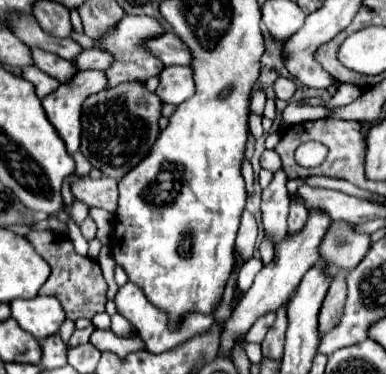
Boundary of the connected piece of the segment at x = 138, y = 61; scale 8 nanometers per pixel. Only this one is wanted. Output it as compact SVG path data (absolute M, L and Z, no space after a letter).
M124 16L118 24L108 28L96 40L100 50L112 54L112 64L104 70L106 78L108 78L106 88L114 88L122 82L146 82L150 76L160 74L160 68L164 68L164 64L160 64L160 60L156 60L154 56L148 56L148 52L144 52L144 48L140 48L140 40L144 40L144 36L160 36L160 32L164 32L164 30L150 16Z

